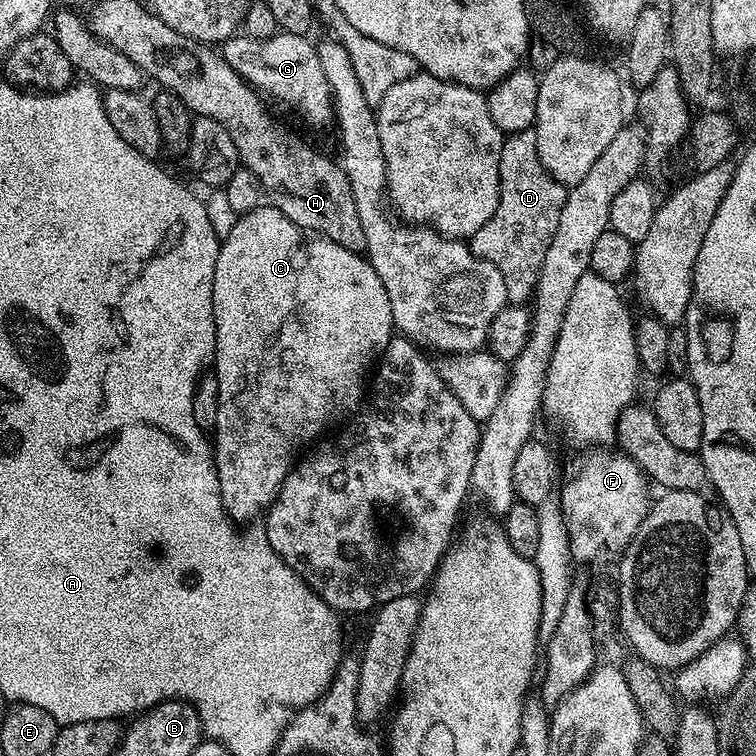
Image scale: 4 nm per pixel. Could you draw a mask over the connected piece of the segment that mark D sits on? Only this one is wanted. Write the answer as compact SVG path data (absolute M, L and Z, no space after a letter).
M535 127L521 132L514 132L504 137L502 158L500 159L500 193L498 194L498 210L494 210L494 218L482 226L470 237L470 247L478 258L490 262L502 274L502 282L506 282L508 304L527 305L531 301L538 282L538 274L542 270L542 258L546 258L546 250L550 246L550 238L554 238L554 230L558 230L558 218L562 215L562 206L568 197L568 188L559 184L542 166L542 158L538 158L538 138Z

